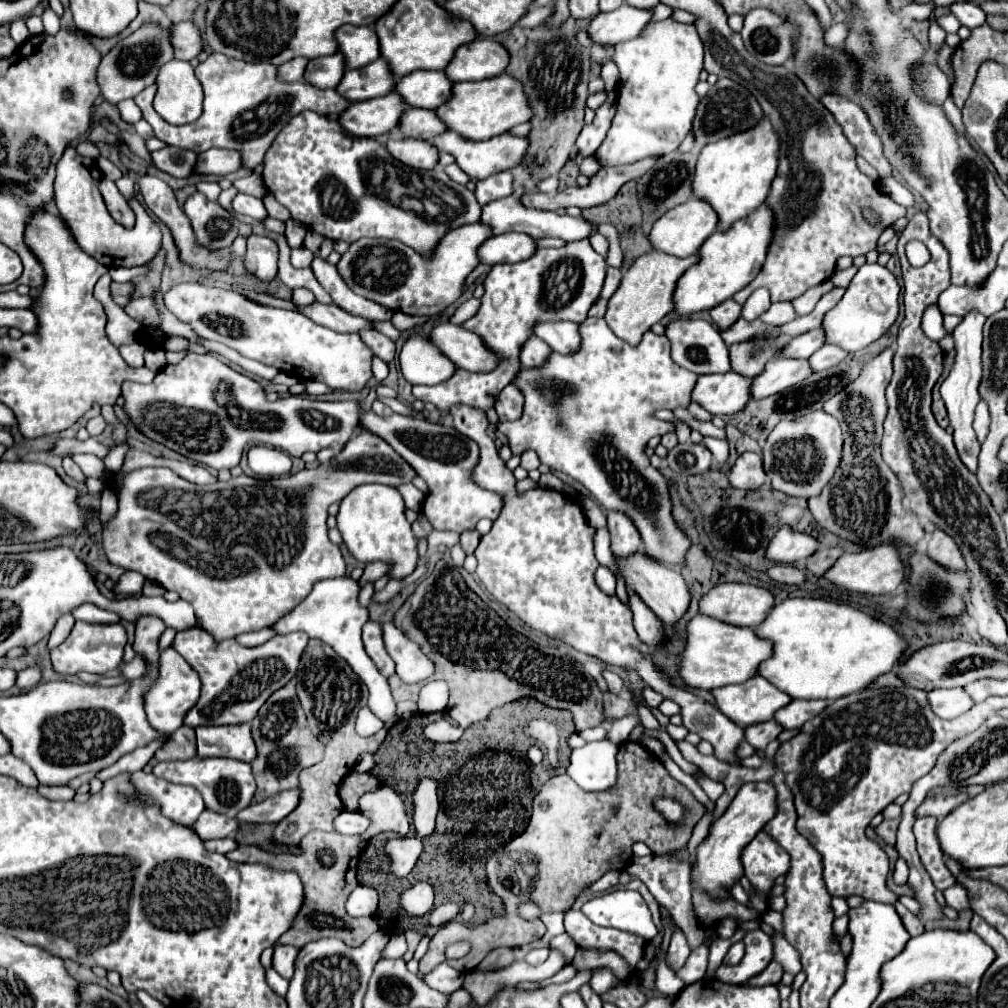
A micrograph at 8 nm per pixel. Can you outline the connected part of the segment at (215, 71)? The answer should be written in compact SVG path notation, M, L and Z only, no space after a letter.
M211 54L205 62L195 68L195 76L203 86L203 114L185 126L173 126L165 122L153 108L153 98L157 86L149 86L141 90L133 100L141 108L143 118L153 126L155 136L169 146L179 146L185 150L193 150L197 154L209 148L229 148L239 150L243 154L243 164L247 170L253 170L263 162L265 152L269 150L275 136L281 128L299 112L313 110L323 116L341 114L349 108L349 100L337 94L337 90L321 90L307 80L301 82L281 82L277 78L277 66L255 64L255 62L237 62L235 58L225 58L225 54Z

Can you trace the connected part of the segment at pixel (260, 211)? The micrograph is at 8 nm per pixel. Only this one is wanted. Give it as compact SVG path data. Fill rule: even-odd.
M239 192L239 194L233 198L231 206L233 206L233 210L235 210L237 214L251 216L251 218L255 218L255 220L263 220L263 218L267 216L267 210L265 210L263 202L261 202L259 198L249 196L249 194L241 194L241 192Z

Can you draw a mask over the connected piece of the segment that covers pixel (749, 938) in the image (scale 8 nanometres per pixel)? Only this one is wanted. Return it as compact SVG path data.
M763 930L747 932L745 936L745 956L737 966L725 966L722 963L713 978L725 984L745 984L757 974L761 974L773 958L773 942Z

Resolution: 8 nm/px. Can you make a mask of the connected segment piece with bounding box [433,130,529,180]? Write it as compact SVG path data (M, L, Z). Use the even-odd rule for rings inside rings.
M451 130L437 136L433 140L433 144L439 148L439 152L449 152L455 156L455 162L459 164L459 168L463 172L467 172L473 180L481 180L481 178L489 178L489 174L497 174L501 170L511 170L515 166L521 164L521 158L525 156L525 150L529 146L529 138L527 136L515 136L515 134L499 134L495 138L489 140L481 140L481 142L473 142L469 138L461 138L461 134L453 134Z

